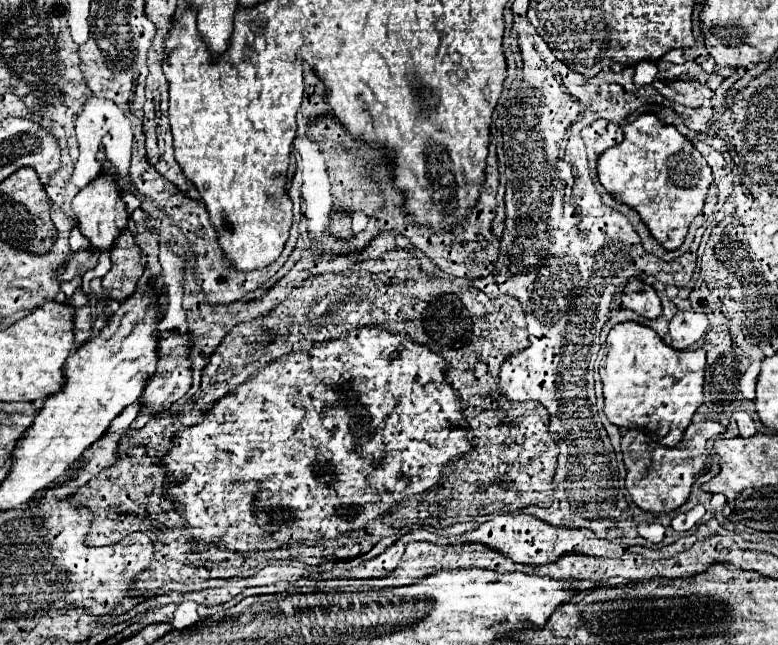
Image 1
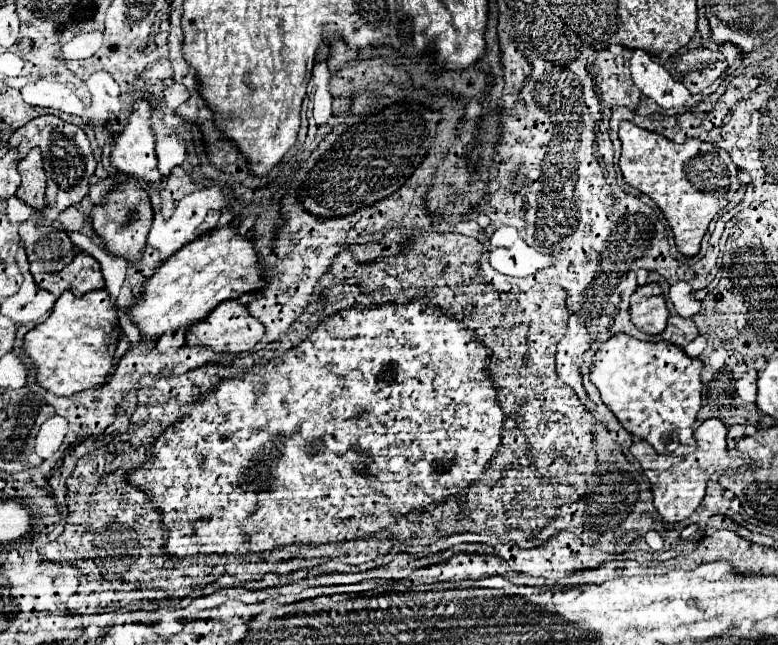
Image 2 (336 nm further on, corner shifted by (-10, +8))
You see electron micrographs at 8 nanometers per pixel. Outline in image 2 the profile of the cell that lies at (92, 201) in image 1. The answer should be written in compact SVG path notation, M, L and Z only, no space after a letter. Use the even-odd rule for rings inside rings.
M138 99L136 103L132 103L132 113L128 117L128 125L124 127L124 131L114 139L114 147L112 147L112 167L128 173L136 179L144 179L148 183L160 183L160 171L158 171L158 163L156 163L156 151L154 151L154 143L156 137L152 133L152 109L154 105L150 103L150 99Z

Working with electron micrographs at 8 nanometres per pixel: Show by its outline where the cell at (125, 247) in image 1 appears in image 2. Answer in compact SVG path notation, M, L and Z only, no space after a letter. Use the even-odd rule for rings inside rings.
M128 179L120 185L116 185L112 191L108 191L102 199L104 203L94 205L90 211L92 227L98 237L104 239L106 249L118 257L124 257L128 261L140 261L142 249L146 245L146 237L152 225L152 207L148 193L142 189L142 185L136 179ZM138 211L138 219L132 221L132 213Z

